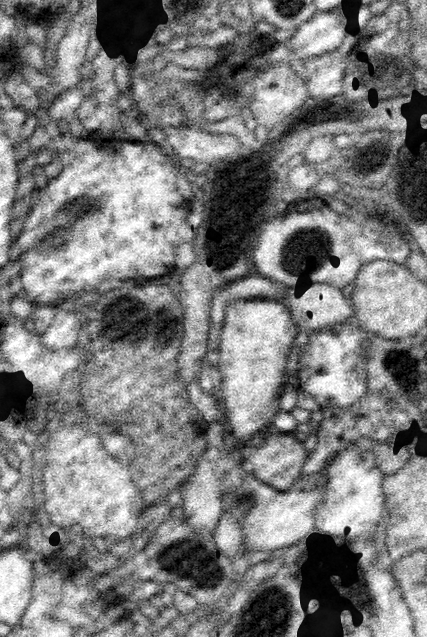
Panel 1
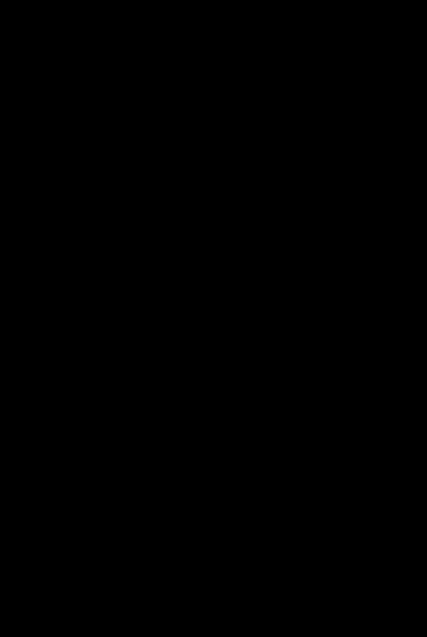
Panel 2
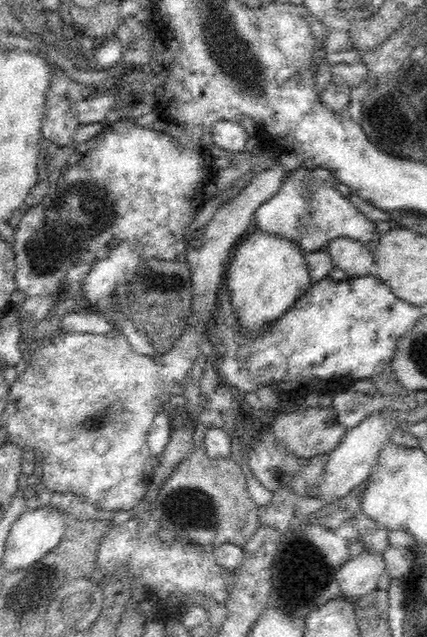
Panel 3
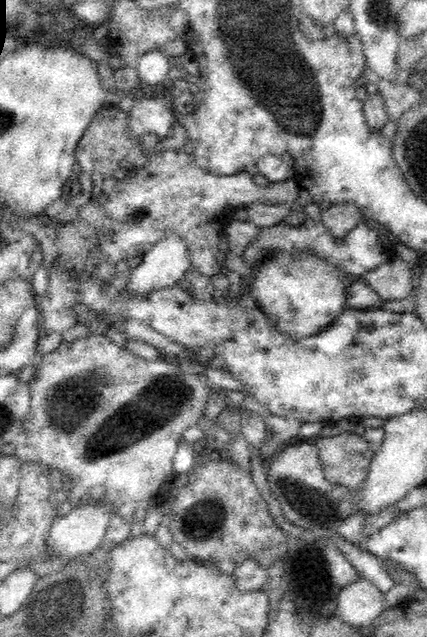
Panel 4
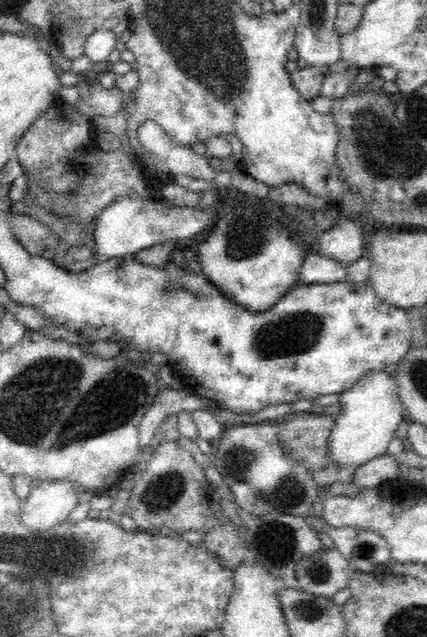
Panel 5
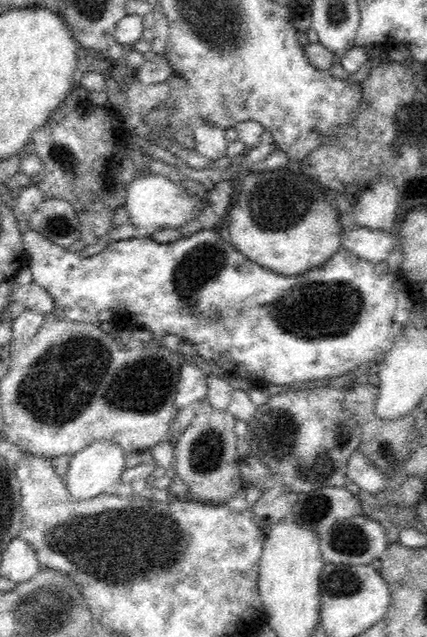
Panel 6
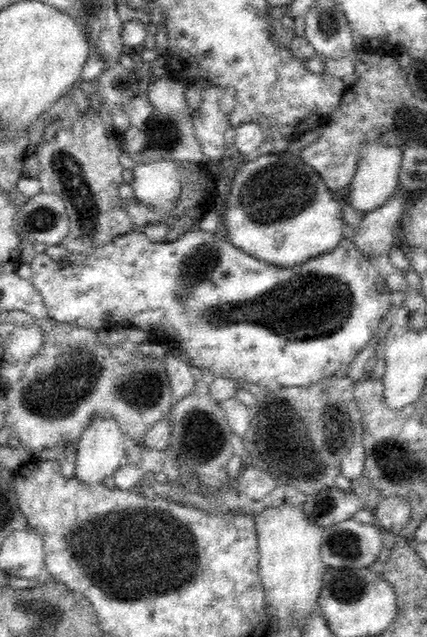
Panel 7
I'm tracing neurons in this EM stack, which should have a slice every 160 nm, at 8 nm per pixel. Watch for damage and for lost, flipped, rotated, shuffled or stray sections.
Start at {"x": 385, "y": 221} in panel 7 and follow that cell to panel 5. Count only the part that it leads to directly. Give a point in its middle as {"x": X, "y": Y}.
{"x": 316, "y": 269}

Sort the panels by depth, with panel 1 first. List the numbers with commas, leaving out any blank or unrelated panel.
1, 3, 4, 5, 6, 7

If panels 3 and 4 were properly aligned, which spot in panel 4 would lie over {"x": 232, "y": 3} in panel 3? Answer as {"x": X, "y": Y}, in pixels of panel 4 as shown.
{"x": 284, "y": 29}

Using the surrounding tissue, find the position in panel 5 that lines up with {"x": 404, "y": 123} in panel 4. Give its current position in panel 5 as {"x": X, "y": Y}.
{"x": 342, "y": 99}

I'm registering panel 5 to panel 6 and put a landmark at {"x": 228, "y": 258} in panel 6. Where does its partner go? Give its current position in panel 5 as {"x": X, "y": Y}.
{"x": 201, "y": 280}

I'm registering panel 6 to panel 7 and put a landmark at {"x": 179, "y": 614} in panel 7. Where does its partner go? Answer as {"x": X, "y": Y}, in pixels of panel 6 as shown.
{"x": 177, "y": 609}

